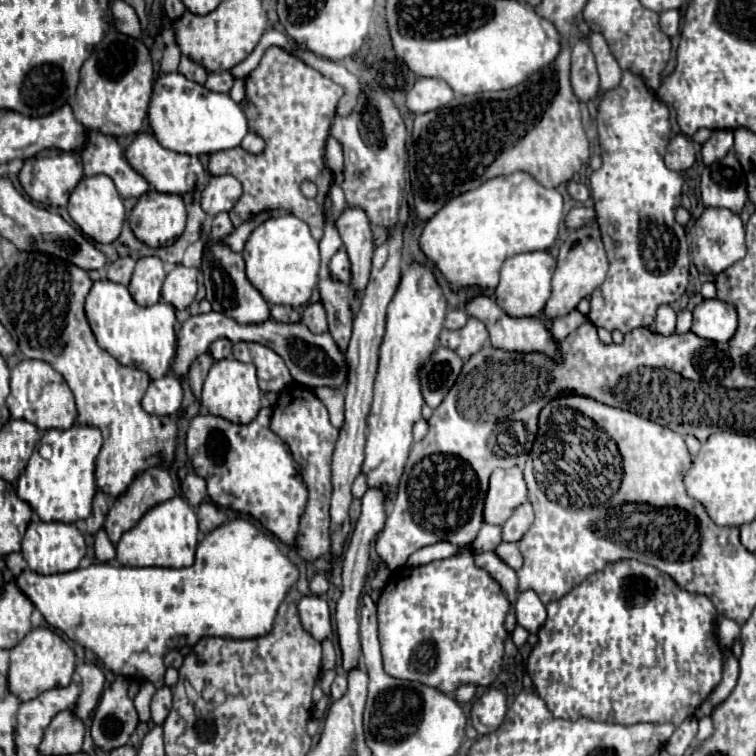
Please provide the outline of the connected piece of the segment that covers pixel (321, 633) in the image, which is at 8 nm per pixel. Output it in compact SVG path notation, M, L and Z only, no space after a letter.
M304 596L298 602L298 614L306 632L316 640L326 640L332 634L332 620L328 602L322 596Z

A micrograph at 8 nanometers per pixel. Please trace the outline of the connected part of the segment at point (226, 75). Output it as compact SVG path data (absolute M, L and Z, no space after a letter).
M226 70L226 72L210 72L204 86L214 92L230 92L232 84L234 84L234 76L232 72Z

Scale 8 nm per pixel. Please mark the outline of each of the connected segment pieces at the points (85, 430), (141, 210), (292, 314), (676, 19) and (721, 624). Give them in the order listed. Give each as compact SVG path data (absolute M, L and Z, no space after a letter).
M72 426L68 430L46 430L40 438L40 446L48 444L52 456L46 460L40 456L38 448L24 474L18 478L18 496L32 506L32 510L44 522L76 522L88 518L92 512L92 498L96 496L94 484L94 460L102 448L102 436L98 428L90 426Z
M146 192L128 216L130 228L138 240L158 248L174 244L186 228L186 208L182 196Z
M270 306L270 310L272 310L272 318L280 322L298 322L300 320L300 314L290 306Z
M666 10L664 14L660 14L662 32L670 36L672 31L680 24L680 18L682 18L682 12L680 10Z
M718 616L718 618L716 618L716 634L718 634L720 646L722 646L724 650L728 650L728 648L732 646L732 642L734 642L734 640L738 638L738 634L740 634L740 626L738 626L734 620L726 618L726 616Z

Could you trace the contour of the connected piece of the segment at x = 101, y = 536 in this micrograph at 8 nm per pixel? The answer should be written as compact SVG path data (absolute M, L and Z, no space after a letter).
M100 530L100 532L96 534L96 544L94 544L94 548L96 548L96 558L98 558L100 562L110 562L110 560L116 558L116 548L114 548L114 544L108 540L108 536L106 536L104 530Z

